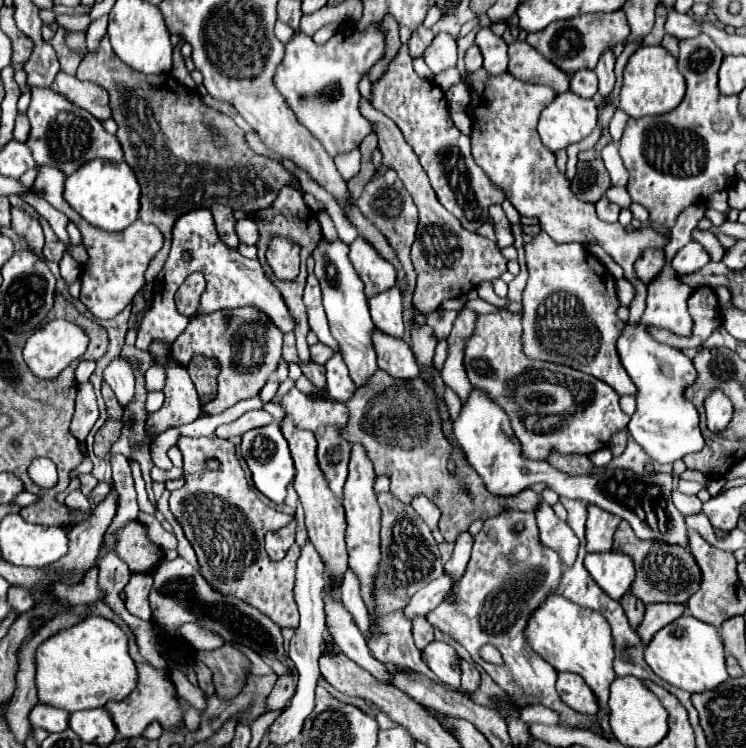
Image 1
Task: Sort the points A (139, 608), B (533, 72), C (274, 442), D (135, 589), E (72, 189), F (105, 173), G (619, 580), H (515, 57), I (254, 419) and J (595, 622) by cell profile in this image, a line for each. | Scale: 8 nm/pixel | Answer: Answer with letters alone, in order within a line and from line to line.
A D
B H
C
E F
G
I
J

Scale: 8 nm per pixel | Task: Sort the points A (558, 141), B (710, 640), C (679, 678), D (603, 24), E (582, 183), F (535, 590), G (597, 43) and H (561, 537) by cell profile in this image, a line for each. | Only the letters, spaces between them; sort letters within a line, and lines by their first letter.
A
B C
D G
E
F
H

